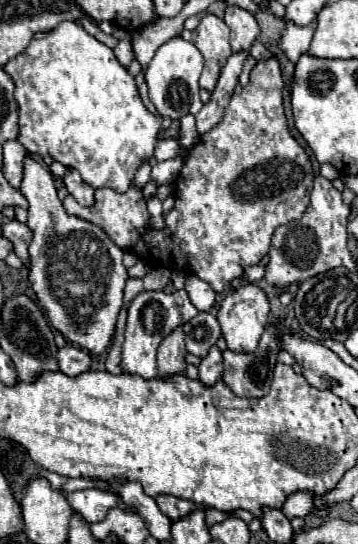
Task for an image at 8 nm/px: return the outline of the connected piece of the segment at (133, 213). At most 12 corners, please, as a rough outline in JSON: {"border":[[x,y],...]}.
{"border":[[276,57],[188,151],[176,205],[72,195],[150,267],[216,293],[300,219],[314,171],[288,131]]}

